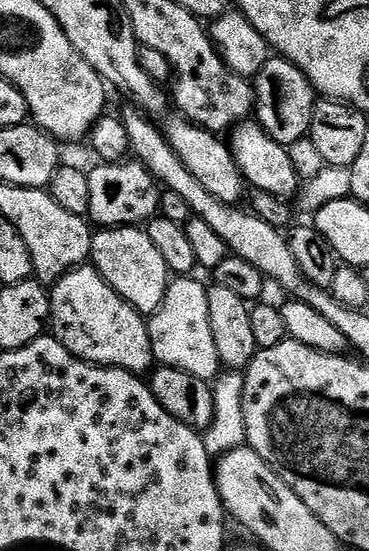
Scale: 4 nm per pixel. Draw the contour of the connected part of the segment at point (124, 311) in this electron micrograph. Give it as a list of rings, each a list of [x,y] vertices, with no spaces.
[[[84,265],[61,277],[50,288],[50,334],[73,357],[97,367],[116,367],[142,376],[152,370],[155,354],[149,341],[147,319],[134,311],[101,277],[94,266]]]

